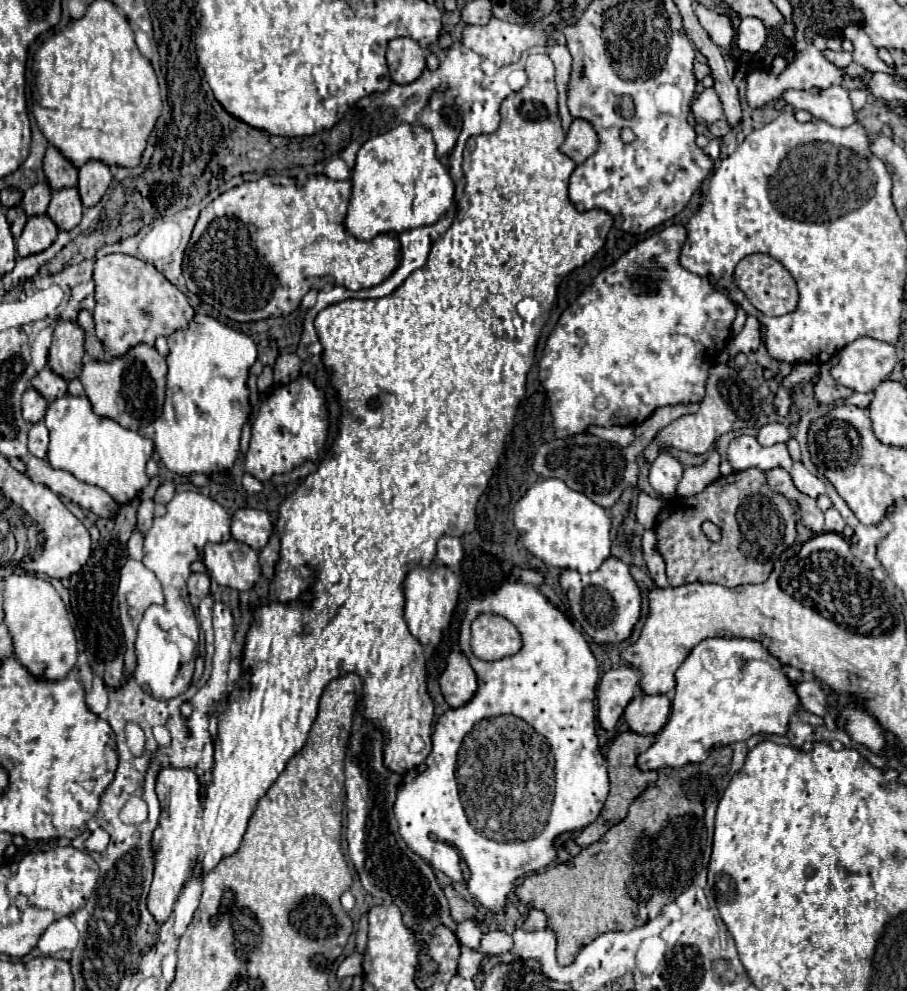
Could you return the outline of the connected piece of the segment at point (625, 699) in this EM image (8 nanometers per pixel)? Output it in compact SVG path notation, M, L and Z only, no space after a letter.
M630 666L610 668L598 686L598 720L604 730L614 730L624 708L634 700L640 690L638 670Z

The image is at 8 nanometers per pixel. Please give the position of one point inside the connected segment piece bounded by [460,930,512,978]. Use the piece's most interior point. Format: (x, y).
(496, 943)

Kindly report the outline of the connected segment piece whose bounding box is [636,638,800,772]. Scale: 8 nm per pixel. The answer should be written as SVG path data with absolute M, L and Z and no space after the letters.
M708 638L702 640L676 670L676 694L666 726L656 734L654 744L636 760L642 772L660 768L680 768L690 762L704 762L718 746L728 746L748 740L754 734L786 734L788 720L800 702L792 694L788 678L782 674L782 664L772 658L764 646L748 638Z

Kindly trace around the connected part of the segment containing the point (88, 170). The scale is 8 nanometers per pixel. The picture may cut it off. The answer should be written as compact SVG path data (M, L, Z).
M88 160L84 166L80 166L78 192L80 192L82 204L86 208L96 206L100 198L106 194L110 182L112 182L110 166L104 164L102 160Z

